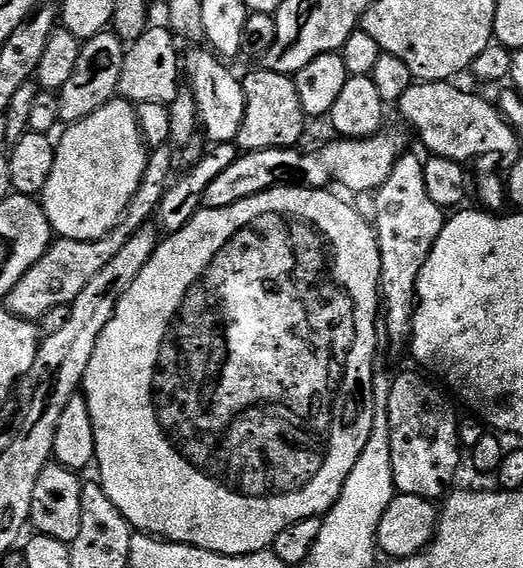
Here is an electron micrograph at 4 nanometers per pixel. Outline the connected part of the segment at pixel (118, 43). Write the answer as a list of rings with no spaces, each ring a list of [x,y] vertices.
[[[111,30],[104,31],[93,39],[83,40],[74,73],[71,74],[64,87],[58,91],[61,124],[71,125],[82,121],[90,117],[90,113],[102,109],[117,98],[125,50],[126,43]]]

